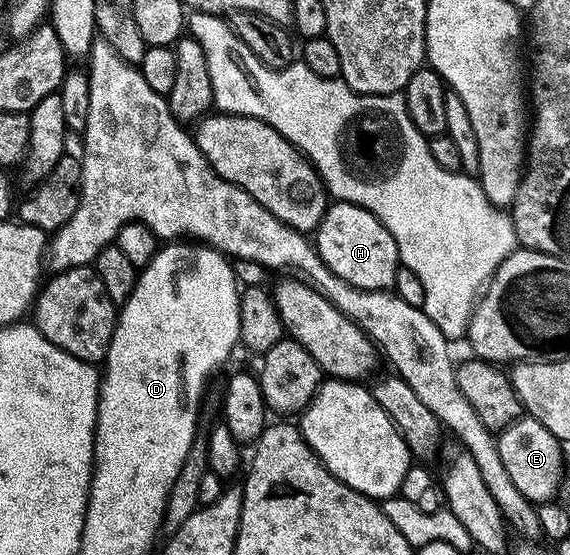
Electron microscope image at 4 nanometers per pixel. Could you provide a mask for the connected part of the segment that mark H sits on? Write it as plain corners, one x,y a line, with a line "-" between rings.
334,202
315,232
315,246
321,260
336,275
364,291
393,291
397,271
403,267
395,237
367,209
350,203

